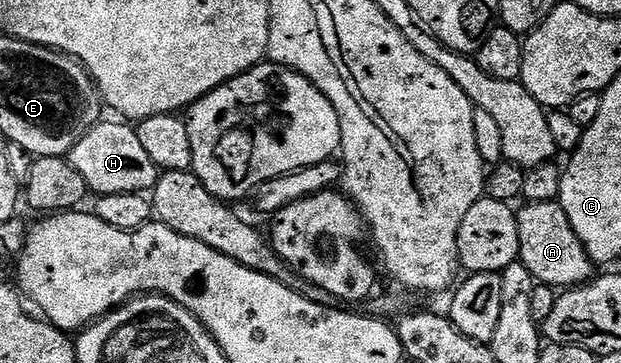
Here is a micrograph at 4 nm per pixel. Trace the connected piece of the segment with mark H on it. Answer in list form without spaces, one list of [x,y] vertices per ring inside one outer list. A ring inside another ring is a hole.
[[[100,122],[95,125],[81,142],[69,154],[71,165],[85,178],[88,189],[99,196],[109,194],[125,194],[126,192],[146,193],[155,187],[160,178],[160,171],[155,167],[153,158],[141,147],[135,128],[130,123],[107,124]]]

